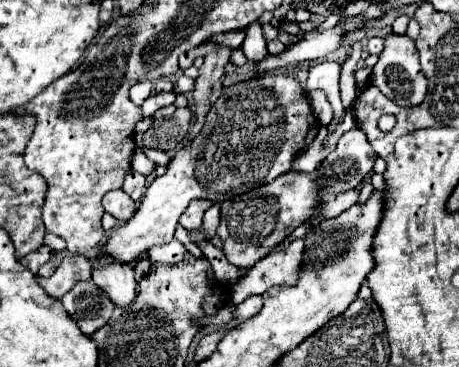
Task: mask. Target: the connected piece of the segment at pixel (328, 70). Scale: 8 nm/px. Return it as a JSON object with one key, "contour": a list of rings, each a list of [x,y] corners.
{"contour":[[[322,62],[310,68],[308,78],[306,78],[306,90],[322,90],[328,96],[328,102],[332,104],[334,110],[334,122],[340,122],[346,114],[346,108],[340,102],[340,88],[338,88],[338,80],[340,80],[340,64],[336,62]]]}

